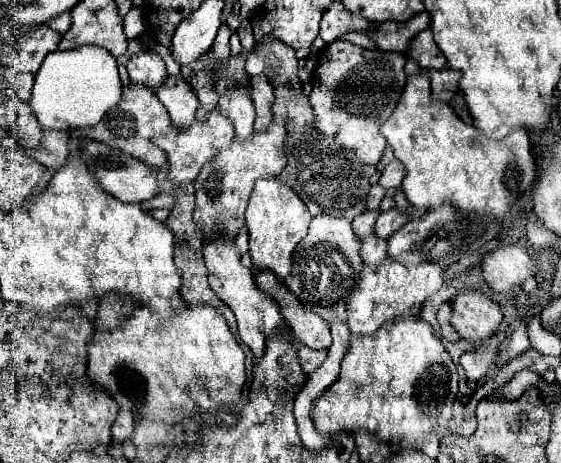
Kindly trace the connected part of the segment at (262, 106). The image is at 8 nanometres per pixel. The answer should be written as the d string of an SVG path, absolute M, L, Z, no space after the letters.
M252 76L250 78L250 96L254 102L254 110L256 110L256 120L254 120L254 130L256 132L264 132L272 120L272 104L274 104L274 88L270 86L270 82L266 82L266 76Z

